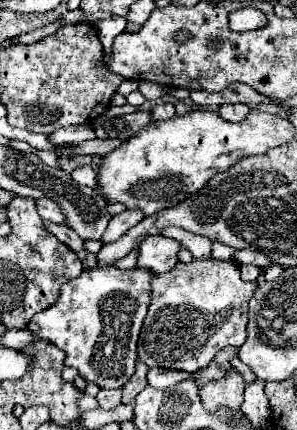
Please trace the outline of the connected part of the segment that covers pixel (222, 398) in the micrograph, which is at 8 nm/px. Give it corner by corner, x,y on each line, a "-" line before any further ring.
228,368
222,380
210,380
200,388
200,400
210,414
216,414
218,408
240,412
244,386
244,376
238,370

